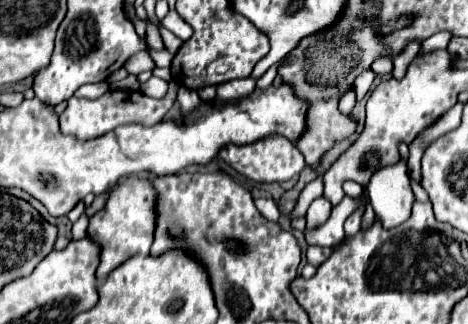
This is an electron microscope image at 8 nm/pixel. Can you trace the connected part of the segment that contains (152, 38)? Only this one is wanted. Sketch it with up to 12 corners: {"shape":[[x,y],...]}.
{"shape":[[147,18],[147,44],[165,50],[157,26]]}

